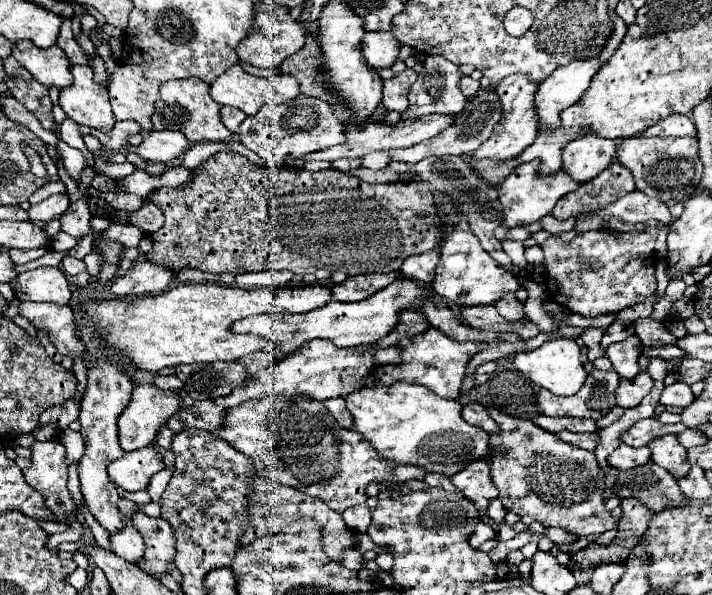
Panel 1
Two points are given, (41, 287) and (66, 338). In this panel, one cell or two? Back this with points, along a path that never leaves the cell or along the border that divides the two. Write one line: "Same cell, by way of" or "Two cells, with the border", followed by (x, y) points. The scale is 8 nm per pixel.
Two cells, with the border (21, 301), (38, 303), (48, 302), (60, 305), (72, 304)

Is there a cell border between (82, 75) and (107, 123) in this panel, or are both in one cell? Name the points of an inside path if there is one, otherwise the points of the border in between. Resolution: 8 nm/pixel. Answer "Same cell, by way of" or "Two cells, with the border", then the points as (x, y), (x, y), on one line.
Same cell, by way of (97, 99)

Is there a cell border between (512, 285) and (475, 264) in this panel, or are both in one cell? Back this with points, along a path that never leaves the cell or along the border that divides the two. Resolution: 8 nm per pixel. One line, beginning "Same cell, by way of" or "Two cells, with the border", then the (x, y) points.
Same cell, by way of (488, 272)

